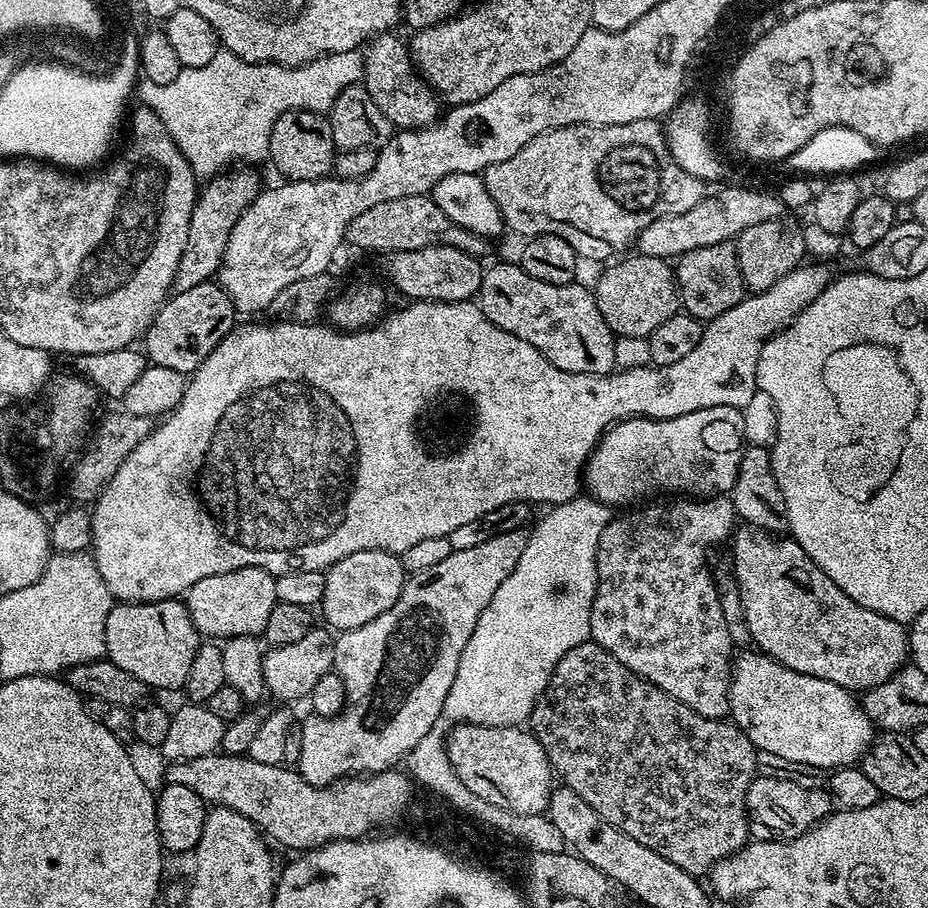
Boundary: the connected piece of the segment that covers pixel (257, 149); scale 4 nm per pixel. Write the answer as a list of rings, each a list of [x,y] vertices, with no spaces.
[[[227,50],[217,51],[216,56],[201,68],[181,67],[178,78],[165,84],[145,83],[143,107],[149,108],[158,116],[162,126],[170,134],[170,138],[182,150],[192,173],[198,178],[219,176],[221,172],[231,169],[241,160],[244,166],[256,166],[268,155],[270,130],[274,122],[284,112],[292,112],[296,108],[305,108],[311,112],[327,113],[342,94],[352,84],[360,84],[364,74],[364,58],[359,51],[330,52],[317,55],[307,64],[285,66],[265,62],[250,64]]]

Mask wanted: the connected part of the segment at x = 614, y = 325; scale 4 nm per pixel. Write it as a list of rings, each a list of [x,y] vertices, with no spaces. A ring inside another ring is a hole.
[[[635,254],[612,264],[594,284],[594,295],[606,326],[617,336],[647,337],[666,318],[681,311],[680,289],[676,286],[676,273],[667,259],[658,256]]]

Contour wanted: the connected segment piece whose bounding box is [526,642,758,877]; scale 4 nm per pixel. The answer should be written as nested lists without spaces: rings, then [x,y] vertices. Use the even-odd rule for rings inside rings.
[[[585,642],[574,646],[574,650],[570,650],[564,655],[558,662],[558,666],[554,666],[548,684],[545,686],[543,694],[536,700],[534,710],[526,724],[536,741],[542,746],[542,750],[546,750],[546,758],[552,763],[553,773],[559,779],[561,776],[564,779],[561,781],[567,788],[574,790],[574,794],[578,794],[578,798],[582,798],[582,802],[592,806],[603,820],[610,822],[618,830],[630,834],[630,838],[634,838],[634,842],[642,842],[642,846],[654,850],[654,854],[662,854],[662,858],[674,862],[691,876],[699,877],[700,872],[704,871],[707,873],[721,860],[733,856],[749,843],[746,794],[758,772],[758,749],[750,742],[750,738],[741,728],[737,728],[735,723],[729,722],[727,719],[710,720],[702,718],[702,714],[694,714],[694,710],[690,710],[690,706],[670,698],[670,694],[658,690],[658,686],[641,680],[639,676],[636,676],[626,666],[622,666],[622,662],[618,662],[612,654],[602,650],[602,646],[598,646],[595,642]]]

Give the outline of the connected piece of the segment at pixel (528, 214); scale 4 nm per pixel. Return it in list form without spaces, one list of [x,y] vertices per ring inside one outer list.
[[[659,119],[635,120],[629,124],[571,124],[565,128],[555,128],[549,132],[543,132],[541,136],[536,136],[530,142],[526,142],[526,146],[522,146],[522,150],[518,150],[518,154],[514,154],[514,158],[485,168],[482,175],[486,190],[490,190],[490,198],[494,198],[498,210],[503,215],[505,225],[511,231],[513,228],[514,231],[521,232],[524,238],[545,236],[546,234],[566,238],[566,242],[570,242],[570,246],[576,252],[577,257],[584,259],[585,256],[588,260],[600,260],[603,256],[610,255],[612,248],[624,248],[631,240],[633,243],[639,237],[641,230],[647,226],[650,214],[657,217],[673,212],[685,212],[694,207],[699,200],[704,199],[706,195],[705,182],[696,177],[691,177],[686,170],[678,166],[678,162],[672,160],[671,152],[665,140],[665,129]]]

